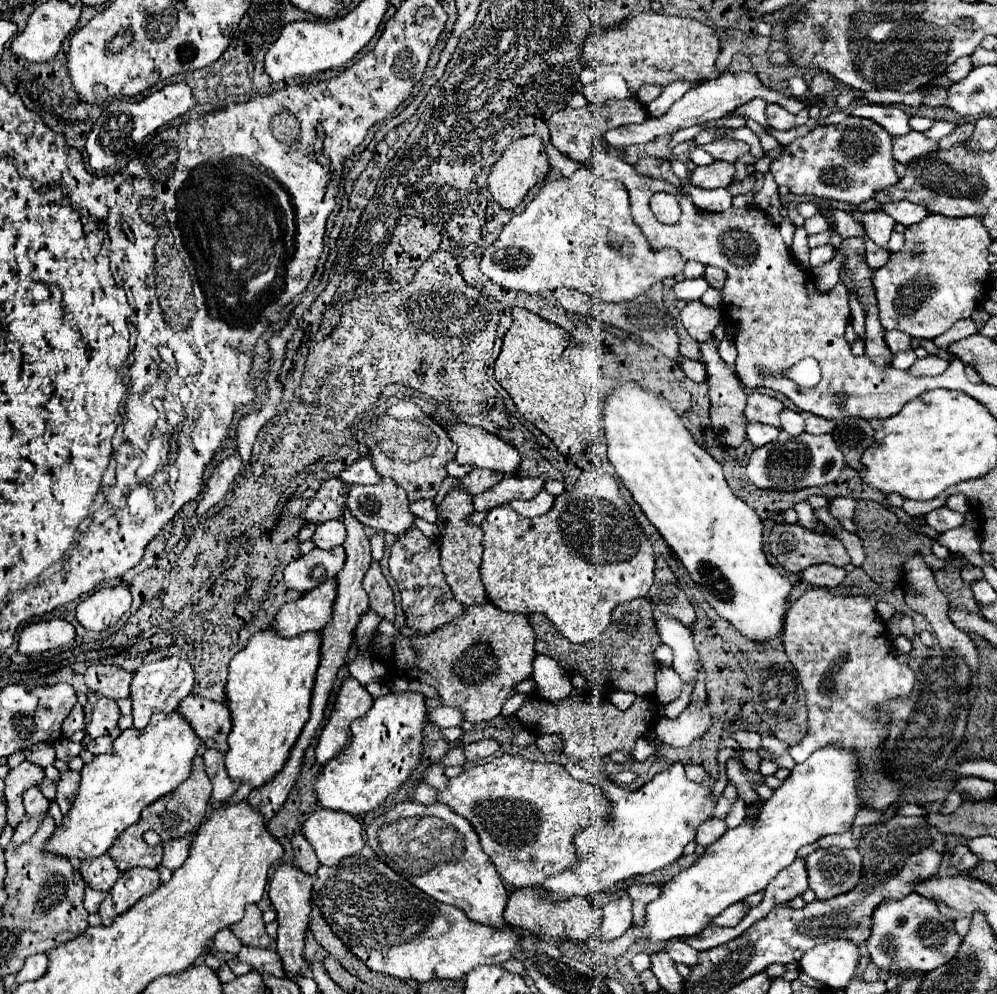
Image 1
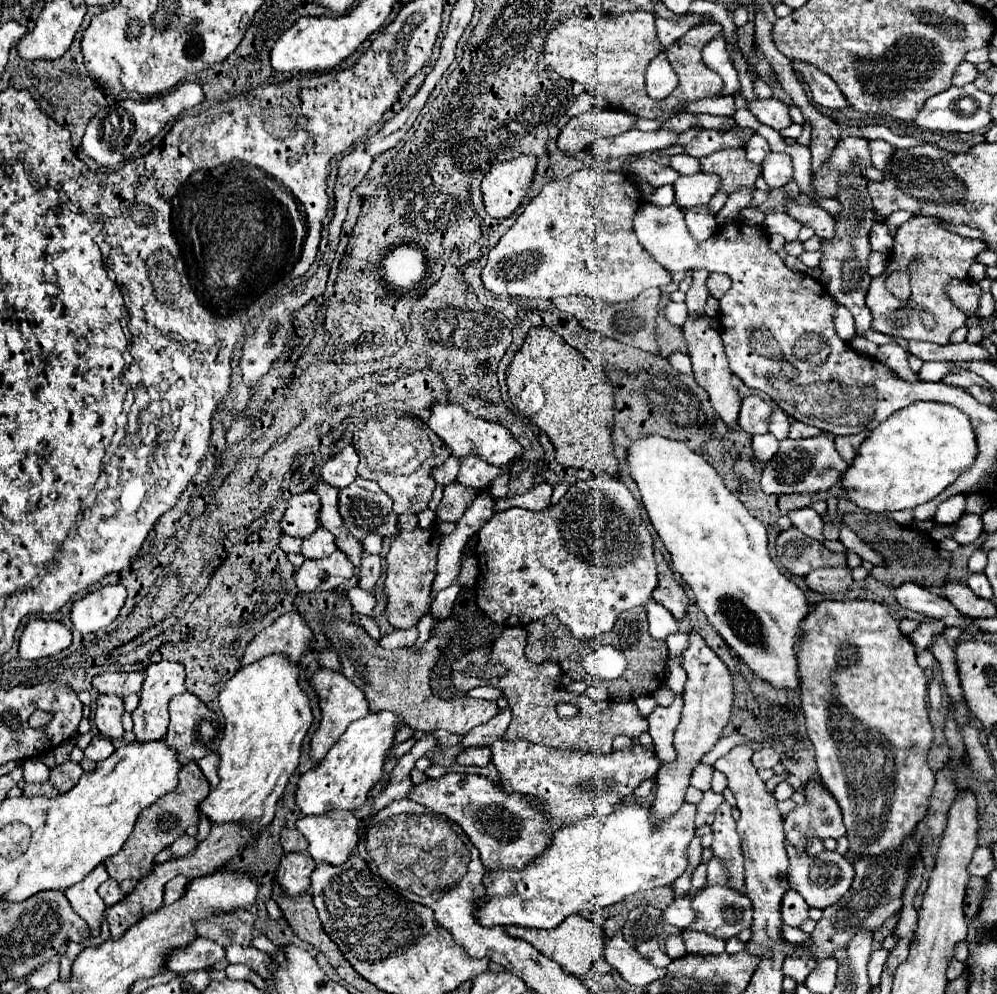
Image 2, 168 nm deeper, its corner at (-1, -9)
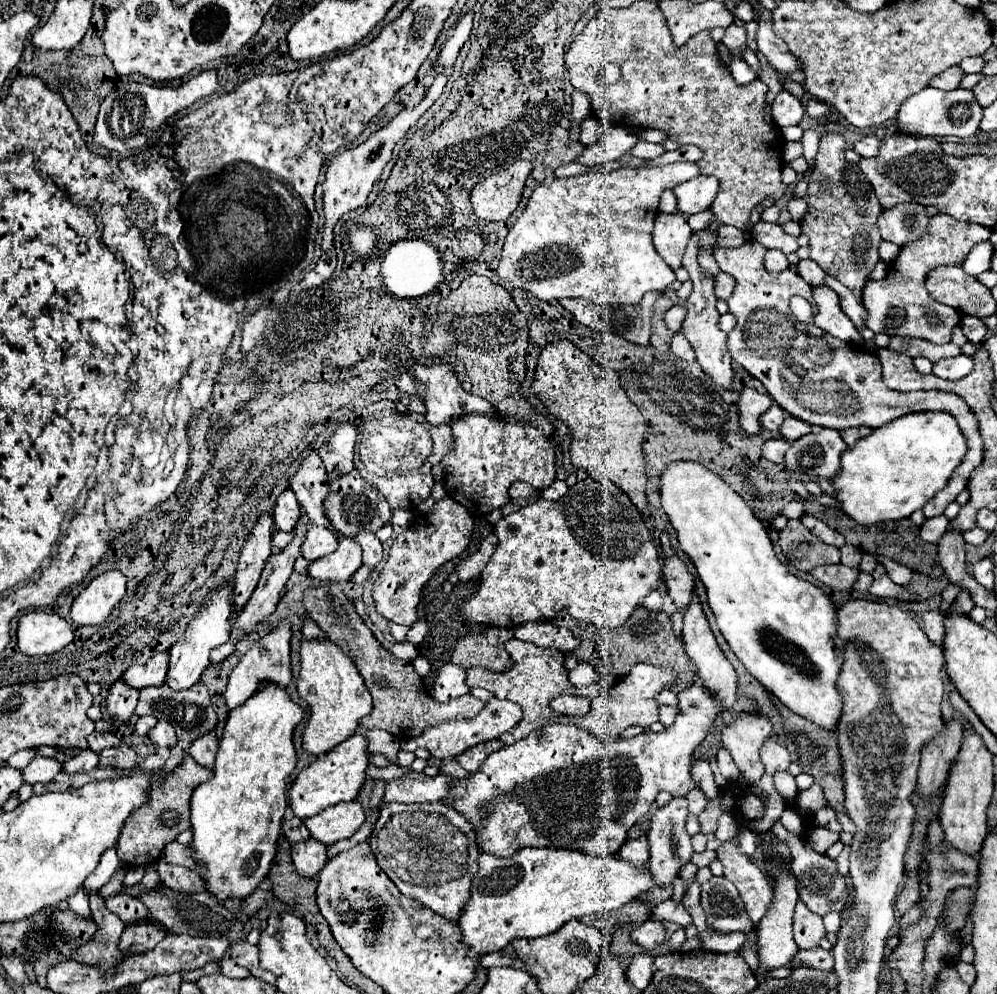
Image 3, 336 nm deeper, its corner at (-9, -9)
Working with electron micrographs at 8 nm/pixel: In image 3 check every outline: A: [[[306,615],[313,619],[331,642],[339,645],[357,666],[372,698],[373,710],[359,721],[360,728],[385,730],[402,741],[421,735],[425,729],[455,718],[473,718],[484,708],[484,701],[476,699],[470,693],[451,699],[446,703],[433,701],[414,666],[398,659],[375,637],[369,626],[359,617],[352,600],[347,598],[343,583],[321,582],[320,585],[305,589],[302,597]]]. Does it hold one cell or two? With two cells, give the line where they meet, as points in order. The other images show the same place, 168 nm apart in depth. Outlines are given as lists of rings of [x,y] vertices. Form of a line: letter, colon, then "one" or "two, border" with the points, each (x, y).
A: one

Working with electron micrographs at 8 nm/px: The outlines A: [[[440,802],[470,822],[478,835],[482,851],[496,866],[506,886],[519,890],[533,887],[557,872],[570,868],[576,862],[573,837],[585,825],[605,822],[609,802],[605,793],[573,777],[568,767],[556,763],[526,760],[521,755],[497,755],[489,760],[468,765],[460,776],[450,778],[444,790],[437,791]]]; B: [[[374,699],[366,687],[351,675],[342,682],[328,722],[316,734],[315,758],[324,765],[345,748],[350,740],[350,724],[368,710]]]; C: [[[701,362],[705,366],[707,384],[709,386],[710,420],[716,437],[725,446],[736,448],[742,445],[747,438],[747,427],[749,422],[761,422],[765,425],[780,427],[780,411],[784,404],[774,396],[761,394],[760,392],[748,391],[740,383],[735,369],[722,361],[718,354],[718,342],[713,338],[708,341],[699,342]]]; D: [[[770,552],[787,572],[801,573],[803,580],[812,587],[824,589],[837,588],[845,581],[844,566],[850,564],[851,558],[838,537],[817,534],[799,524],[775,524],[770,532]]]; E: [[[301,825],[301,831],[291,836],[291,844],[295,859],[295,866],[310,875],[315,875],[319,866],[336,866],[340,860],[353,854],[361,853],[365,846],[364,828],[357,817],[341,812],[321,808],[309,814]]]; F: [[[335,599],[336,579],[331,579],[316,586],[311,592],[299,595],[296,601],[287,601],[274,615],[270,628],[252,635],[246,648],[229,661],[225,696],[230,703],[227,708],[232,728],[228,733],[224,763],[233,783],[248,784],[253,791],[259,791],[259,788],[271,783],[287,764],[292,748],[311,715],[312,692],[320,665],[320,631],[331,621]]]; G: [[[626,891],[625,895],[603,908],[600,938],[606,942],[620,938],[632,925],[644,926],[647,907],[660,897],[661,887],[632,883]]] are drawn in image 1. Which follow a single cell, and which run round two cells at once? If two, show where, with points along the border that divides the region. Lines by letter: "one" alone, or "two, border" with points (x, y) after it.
A: one
B: one
C: two, border (748, 391), (746, 393), (746, 405), (743, 409), (744, 418), (748, 422)
D: two, border (842, 567), (820, 562), (813, 563), (800, 572)
E: two, border (301, 831), (312, 848), (320, 865)
F: two, border (269, 628), (278, 636), (284, 637), (291, 637), (310, 631), (319, 633)
G: two, border (626, 894), (630, 901), (631, 922), (633, 924)

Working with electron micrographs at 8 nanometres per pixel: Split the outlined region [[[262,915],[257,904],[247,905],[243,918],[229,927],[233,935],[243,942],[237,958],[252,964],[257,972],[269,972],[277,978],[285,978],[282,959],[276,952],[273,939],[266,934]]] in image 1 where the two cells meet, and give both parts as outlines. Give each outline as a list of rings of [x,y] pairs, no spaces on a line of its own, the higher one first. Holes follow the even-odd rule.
[[[257,904],[247,905],[245,914],[236,924],[229,927],[233,935],[237,936],[245,946],[271,948],[274,946],[273,939],[266,934],[263,913]]]
[[[243,945],[237,953],[237,958],[247,964],[252,964],[257,972],[269,972],[277,978],[287,977],[282,959],[274,946],[260,948]]]

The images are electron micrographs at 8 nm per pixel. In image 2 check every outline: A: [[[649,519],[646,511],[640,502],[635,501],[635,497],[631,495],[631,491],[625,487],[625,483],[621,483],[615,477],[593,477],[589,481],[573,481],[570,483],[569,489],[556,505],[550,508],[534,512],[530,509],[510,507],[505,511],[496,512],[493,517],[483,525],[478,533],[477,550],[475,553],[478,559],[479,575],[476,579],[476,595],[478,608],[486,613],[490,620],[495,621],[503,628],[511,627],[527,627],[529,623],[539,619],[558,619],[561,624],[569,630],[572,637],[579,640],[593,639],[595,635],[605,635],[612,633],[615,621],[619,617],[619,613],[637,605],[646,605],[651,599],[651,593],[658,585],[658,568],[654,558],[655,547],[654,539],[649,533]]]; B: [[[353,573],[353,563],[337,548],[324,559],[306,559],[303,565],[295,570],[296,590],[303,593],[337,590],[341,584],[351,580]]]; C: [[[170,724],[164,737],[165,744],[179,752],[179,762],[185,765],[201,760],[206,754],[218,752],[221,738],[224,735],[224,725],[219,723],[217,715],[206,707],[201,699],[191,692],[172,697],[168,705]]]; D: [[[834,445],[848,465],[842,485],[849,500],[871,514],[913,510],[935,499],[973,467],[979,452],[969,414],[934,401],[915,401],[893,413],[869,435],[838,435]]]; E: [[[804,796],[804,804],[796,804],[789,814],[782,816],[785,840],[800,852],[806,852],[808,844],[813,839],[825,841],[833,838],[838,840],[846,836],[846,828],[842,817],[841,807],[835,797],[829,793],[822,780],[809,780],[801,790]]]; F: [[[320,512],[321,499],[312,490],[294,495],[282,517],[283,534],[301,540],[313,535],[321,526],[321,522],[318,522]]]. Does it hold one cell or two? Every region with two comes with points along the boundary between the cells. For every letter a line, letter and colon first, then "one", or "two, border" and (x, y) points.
A: one
B: one
C: one
D: two, border (868, 435), (860, 443), (858, 452), (849, 466)
E: one
F: one

